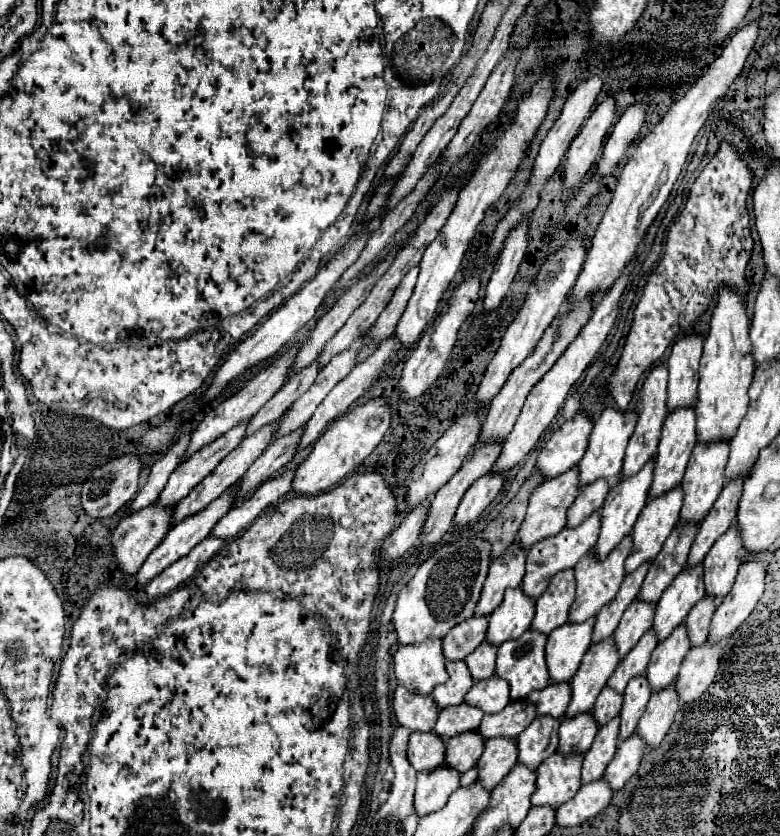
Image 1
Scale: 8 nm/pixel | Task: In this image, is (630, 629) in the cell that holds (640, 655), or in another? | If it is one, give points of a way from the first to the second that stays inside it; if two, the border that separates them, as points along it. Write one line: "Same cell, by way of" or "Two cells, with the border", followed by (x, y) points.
Two cells, with the border (621, 658), (624, 658), (634, 648), (634, 645), (638, 643), (638, 641), (642, 638), (642, 635), (646, 633), (646, 631), (651, 630)

